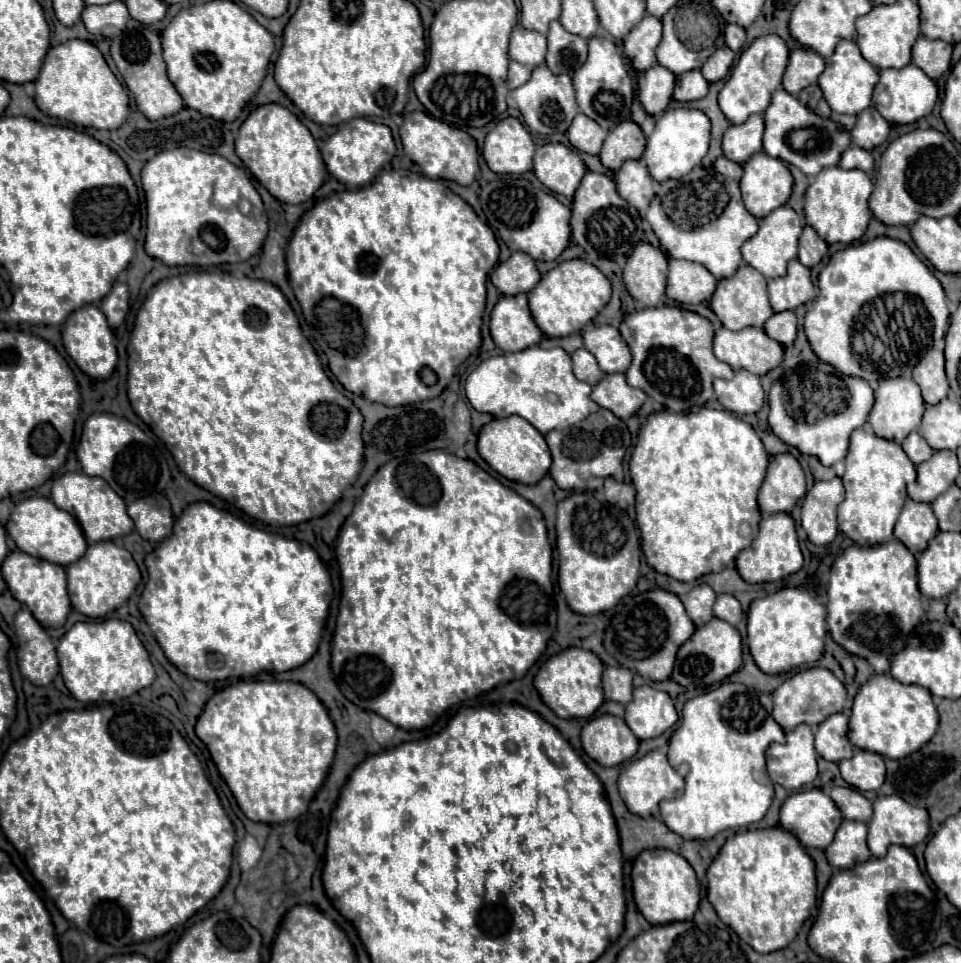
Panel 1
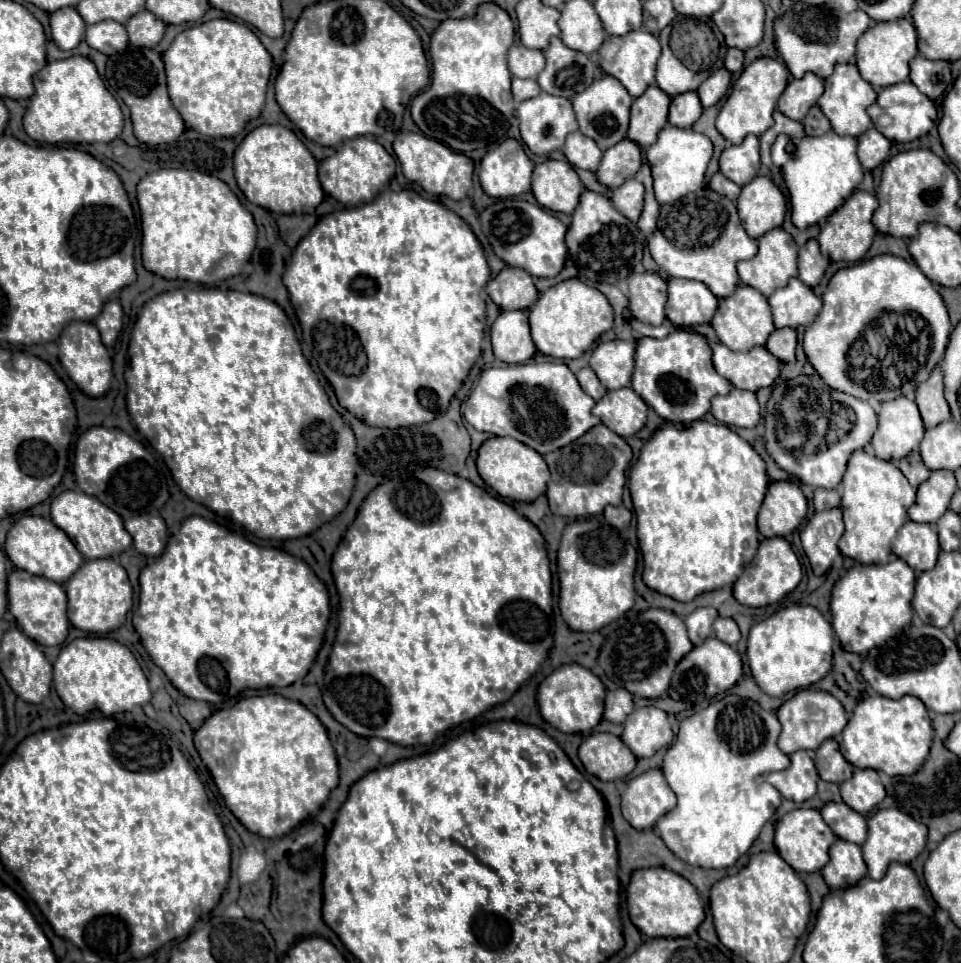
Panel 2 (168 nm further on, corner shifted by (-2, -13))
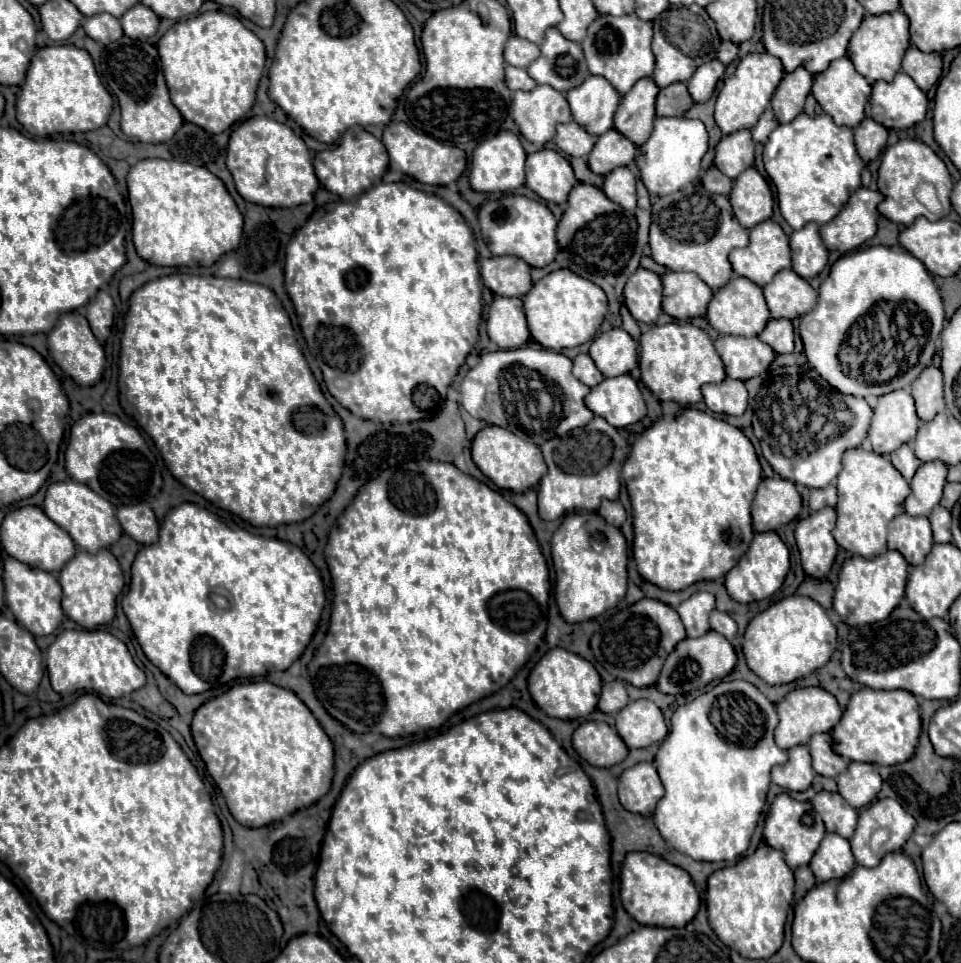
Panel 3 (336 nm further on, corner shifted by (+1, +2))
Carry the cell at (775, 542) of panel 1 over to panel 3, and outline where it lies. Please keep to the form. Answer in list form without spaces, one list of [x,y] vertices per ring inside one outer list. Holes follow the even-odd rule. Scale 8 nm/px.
[[[759,532],[759,534],[755,534],[747,554],[739,560],[737,566],[733,566],[727,572],[725,588],[731,594],[731,598],[741,604],[747,604],[753,600],[763,600],[781,588],[781,584],[789,572],[789,566],[791,566],[789,548],[777,536],[777,532]]]

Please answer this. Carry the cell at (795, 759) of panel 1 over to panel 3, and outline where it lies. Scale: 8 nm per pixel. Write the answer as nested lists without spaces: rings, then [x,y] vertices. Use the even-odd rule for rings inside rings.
[[[805,744],[797,748],[789,748],[789,760],[783,766],[775,766],[771,770],[771,780],[787,790],[807,790],[813,782],[811,754]]]

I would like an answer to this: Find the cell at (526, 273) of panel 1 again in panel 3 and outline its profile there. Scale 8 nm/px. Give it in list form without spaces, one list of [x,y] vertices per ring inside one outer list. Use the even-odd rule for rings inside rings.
[[[491,256],[491,258],[483,258],[479,262],[479,272],[481,272],[483,284],[497,296],[519,296],[519,298],[525,296],[529,292],[529,288],[533,286],[529,270],[531,270],[531,266],[525,264],[517,256]]]

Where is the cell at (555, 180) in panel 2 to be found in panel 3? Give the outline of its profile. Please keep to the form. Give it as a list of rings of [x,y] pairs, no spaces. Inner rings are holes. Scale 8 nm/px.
[[[539,150],[527,156],[527,186],[543,200],[563,206],[571,188],[577,184],[573,168],[565,156],[555,150]]]

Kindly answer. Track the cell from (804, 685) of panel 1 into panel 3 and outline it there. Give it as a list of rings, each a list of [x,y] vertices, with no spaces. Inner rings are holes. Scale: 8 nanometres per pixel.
[[[821,686],[795,688],[775,706],[779,714],[779,726],[775,728],[775,742],[783,750],[789,750],[797,744],[807,744],[809,738],[817,732],[831,732],[841,720],[841,708],[837,704],[837,698],[831,692],[823,690]]]

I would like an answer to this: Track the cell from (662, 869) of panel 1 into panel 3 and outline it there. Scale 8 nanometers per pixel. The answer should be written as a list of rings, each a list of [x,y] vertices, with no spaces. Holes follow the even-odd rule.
[[[629,852],[625,856],[621,870],[621,900],[625,910],[645,926],[683,928],[699,910],[699,894],[691,876],[683,868],[649,852]]]

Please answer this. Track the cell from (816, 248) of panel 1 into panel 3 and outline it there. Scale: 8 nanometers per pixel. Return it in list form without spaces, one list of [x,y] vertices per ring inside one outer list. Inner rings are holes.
[[[805,224],[805,228],[795,230],[789,238],[791,256],[793,256],[793,270],[811,280],[827,266],[827,248],[819,236],[817,224]]]

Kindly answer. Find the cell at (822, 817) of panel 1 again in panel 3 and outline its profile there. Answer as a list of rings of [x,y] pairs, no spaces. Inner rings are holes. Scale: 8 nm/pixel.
[[[779,794],[775,798],[775,802],[769,808],[769,816],[765,820],[763,838],[771,848],[781,850],[785,854],[785,862],[791,868],[809,864],[815,850],[819,848],[823,836],[825,836],[825,824],[821,820],[821,816],[817,816],[811,802],[799,802],[799,800],[791,798],[789,794]]]

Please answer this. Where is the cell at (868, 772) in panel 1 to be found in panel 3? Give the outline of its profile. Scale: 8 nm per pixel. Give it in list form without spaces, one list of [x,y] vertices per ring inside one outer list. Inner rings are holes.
[[[849,762],[847,770],[837,776],[839,794],[853,806],[863,808],[875,800],[877,792],[881,790],[881,776],[875,764],[867,762]]]

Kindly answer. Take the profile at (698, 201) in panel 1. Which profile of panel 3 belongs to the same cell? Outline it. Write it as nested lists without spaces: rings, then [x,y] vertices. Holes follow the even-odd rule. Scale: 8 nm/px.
[[[701,182],[687,184],[681,192],[655,198],[651,218],[649,246],[655,262],[675,272],[695,272],[713,290],[725,286],[733,276],[729,252],[749,244],[749,232],[733,216],[729,198],[709,192]]]

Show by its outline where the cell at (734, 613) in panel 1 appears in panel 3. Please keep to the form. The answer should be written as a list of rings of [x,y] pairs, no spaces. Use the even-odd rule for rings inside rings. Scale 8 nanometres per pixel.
[[[713,610],[709,614],[709,624],[711,624],[711,630],[723,634],[727,640],[731,640],[737,632],[737,622],[727,612],[721,612],[721,610]]]

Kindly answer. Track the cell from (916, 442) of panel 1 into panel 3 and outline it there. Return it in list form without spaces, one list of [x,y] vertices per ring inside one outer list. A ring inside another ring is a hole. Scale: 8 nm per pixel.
[[[903,444],[901,448],[897,448],[895,452],[889,454],[889,460],[893,462],[893,466],[903,474],[903,478],[909,482],[913,478],[913,474],[917,472],[917,468],[921,466],[921,460],[917,460],[913,448],[909,444]]]

